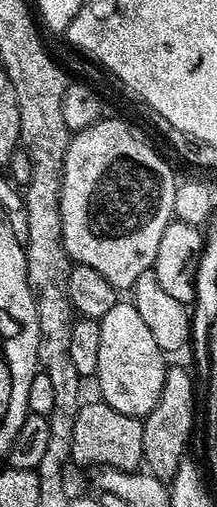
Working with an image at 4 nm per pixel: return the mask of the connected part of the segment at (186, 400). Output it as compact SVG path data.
M167 366L164 377L164 389L160 389L160 401L156 409L145 416L144 453L142 454L148 471L163 481L173 480L176 469L184 462L182 454L186 451L186 442L190 439L190 430L194 427L194 383L196 379L189 370L182 367Z

